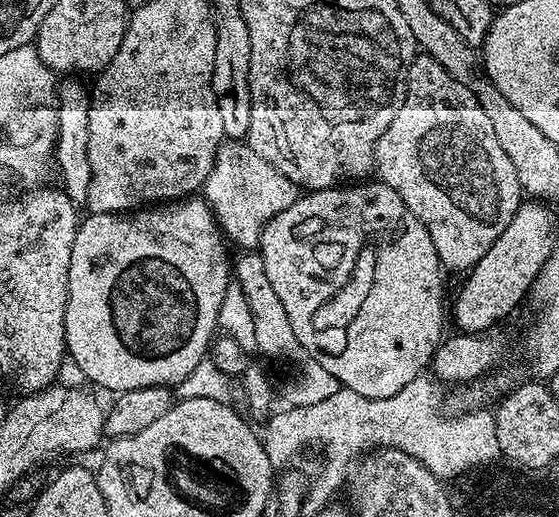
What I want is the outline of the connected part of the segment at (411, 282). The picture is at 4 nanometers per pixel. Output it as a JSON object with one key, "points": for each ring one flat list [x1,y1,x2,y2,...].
{"points":[[350,183,345,187,335,187,332,189,316,189,299,196,298,200,292,203,280,215,276,215,262,229,260,252,264,259,264,271,268,275,268,280,272,283,272,288,276,291,276,296,280,298,280,303,284,303,284,312,288,314,288,320,292,323,292,332,295,333,300,347,309,360,314,361,328,375,336,375,339,386,344,389,356,391,356,395,364,395,368,399,388,399,388,395,396,395,403,387,408,387,412,379,423,376,422,369,431,364,434,360,434,352,444,340,442,324,448,321,448,309,442,306,442,273,444,266,438,260,436,247,432,243,432,235,408,211,404,199,392,191,392,187,375,183]]}

